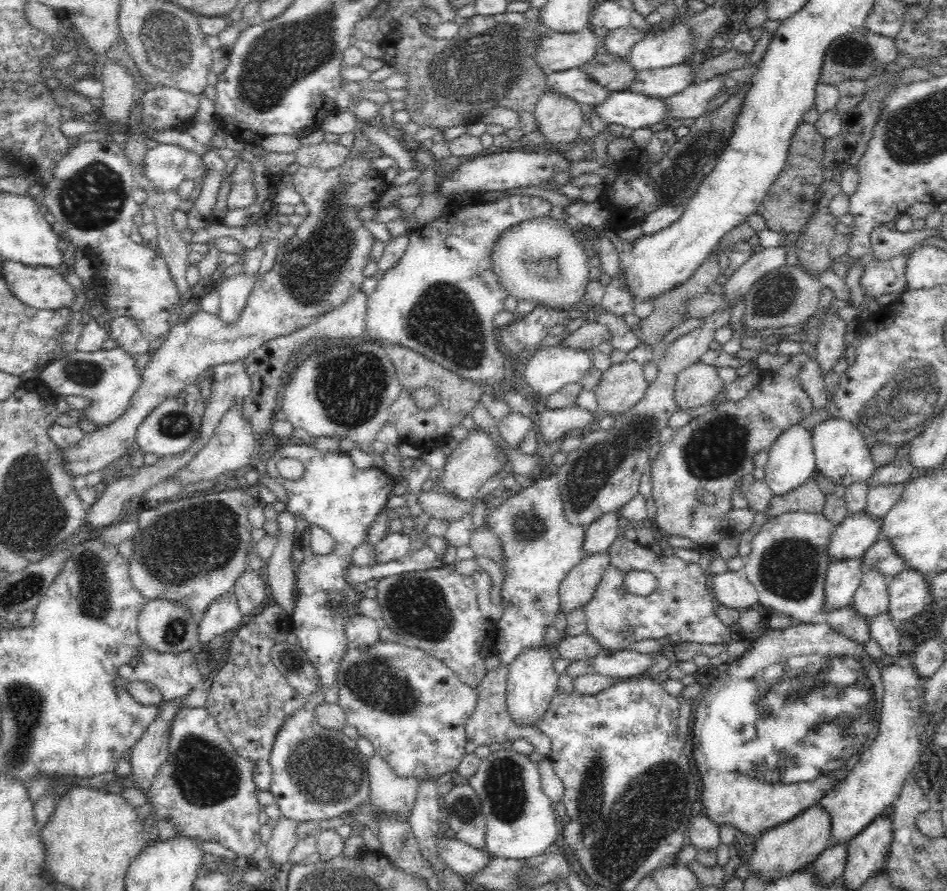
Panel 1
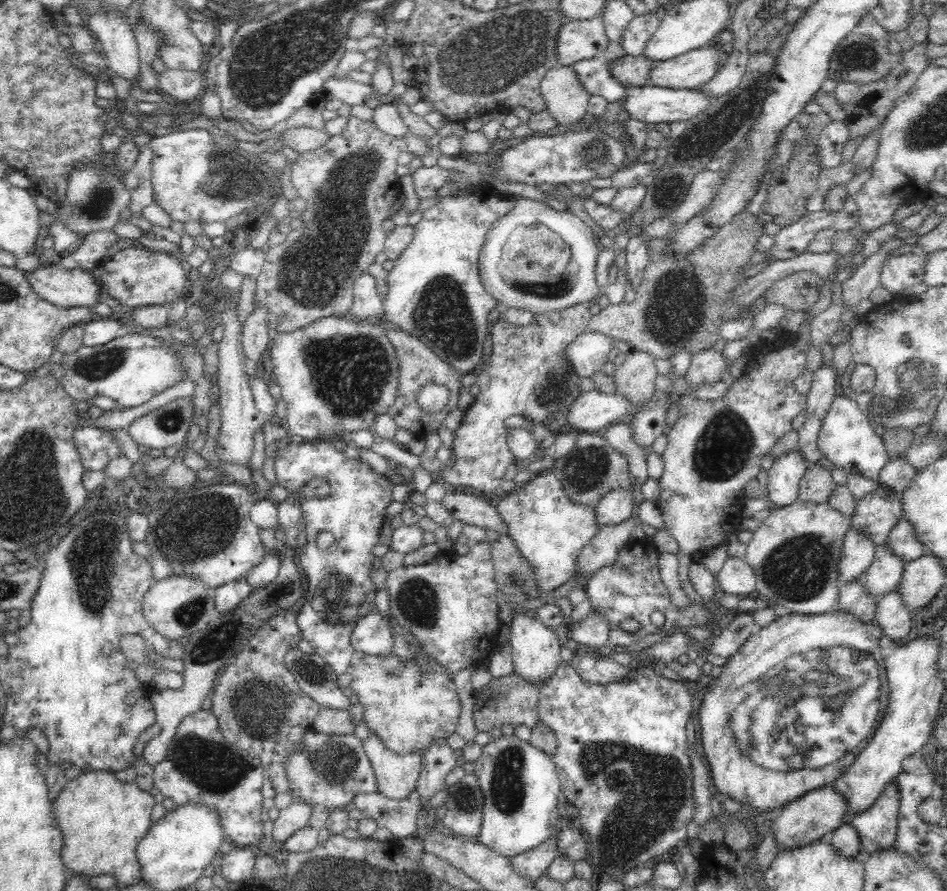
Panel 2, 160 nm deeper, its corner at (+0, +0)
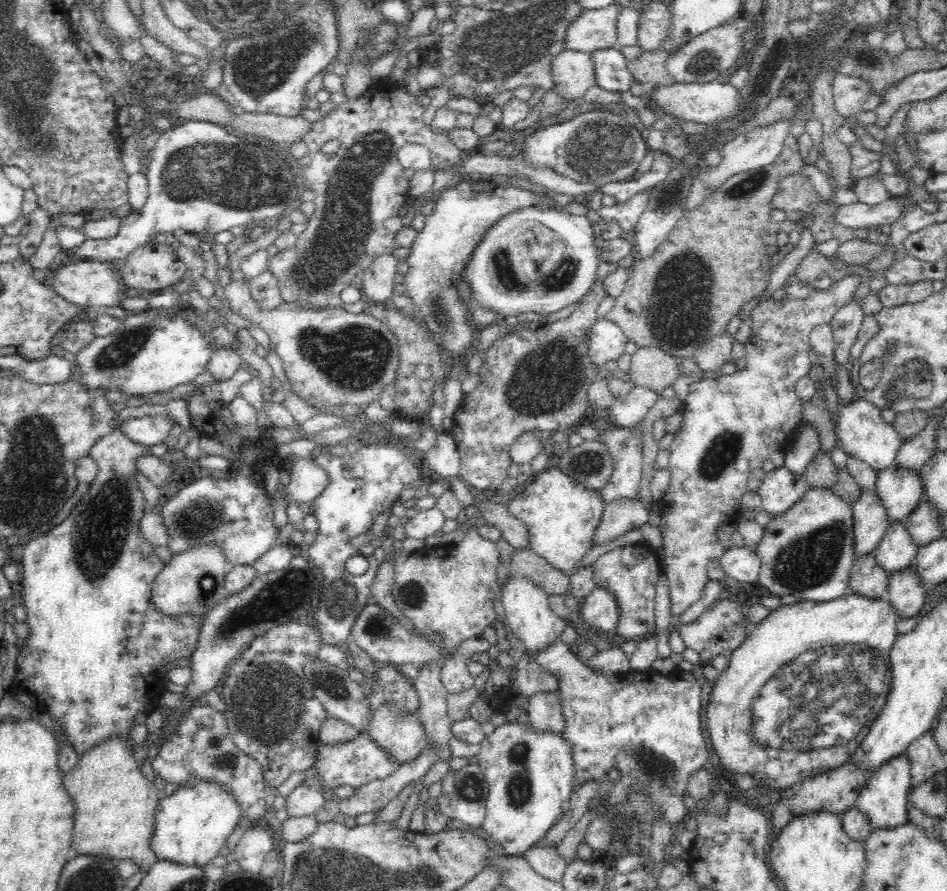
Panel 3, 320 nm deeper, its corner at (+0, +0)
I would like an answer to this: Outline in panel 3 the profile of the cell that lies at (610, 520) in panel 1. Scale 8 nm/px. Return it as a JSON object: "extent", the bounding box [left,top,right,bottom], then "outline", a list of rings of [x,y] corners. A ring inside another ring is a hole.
{"extent":[574,422,644,504],"outline":[[[642,422],[624,429],[608,430],[608,432],[604,432],[604,434],[586,425],[576,426],[574,428],[584,440],[598,440],[600,443],[606,445],[611,454],[613,473],[610,477],[610,482],[599,490],[605,504],[620,497],[634,498],[636,494],[638,494],[638,488],[640,488],[640,480],[642,478],[642,448],[644,445],[643,428],[641,424]]]}

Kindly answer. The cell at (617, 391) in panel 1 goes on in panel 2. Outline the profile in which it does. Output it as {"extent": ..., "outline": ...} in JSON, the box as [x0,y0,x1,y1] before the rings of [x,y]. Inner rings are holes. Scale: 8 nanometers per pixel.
{"extent":[613,350,660,404],"outline":[[[632,350],[626,355],[625,362],[613,374],[616,394],[622,394],[635,404],[649,401],[657,388],[657,376],[660,375],[654,363],[656,358],[649,352]]]}

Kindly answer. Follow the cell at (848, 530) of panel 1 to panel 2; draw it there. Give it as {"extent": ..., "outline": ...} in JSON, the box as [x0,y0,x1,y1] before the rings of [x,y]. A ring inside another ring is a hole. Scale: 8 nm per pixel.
{"extent":[851,483,902,545],"outline":[[[876,483],[864,498],[857,500],[851,516],[851,528],[867,532],[871,541],[880,545],[887,540],[892,528],[902,518],[901,496],[895,496],[891,490]]]}

